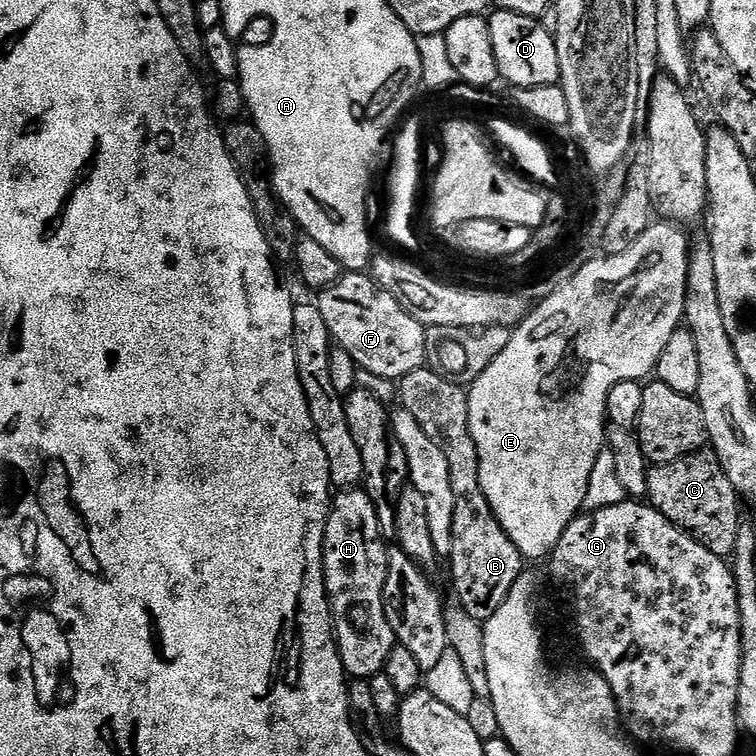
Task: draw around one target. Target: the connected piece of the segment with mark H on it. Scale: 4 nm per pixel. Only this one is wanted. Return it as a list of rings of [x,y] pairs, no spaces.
[[[357,486],[347,490],[340,490],[333,495],[328,510],[328,521],[326,522],[326,534],[324,535],[324,585],[328,591],[328,604],[332,608],[332,627],[336,633],[336,649],[344,663],[344,671],[352,678],[371,678],[381,675],[386,666],[386,658],[390,658],[390,650],[397,647],[396,635],[386,618],[384,609],[384,583],[388,577],[388,548],[385,537],[380,535],[380,523],[374,502],[368,496],[363,487]]]

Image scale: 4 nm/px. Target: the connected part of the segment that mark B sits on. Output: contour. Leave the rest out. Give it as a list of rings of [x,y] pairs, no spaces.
[[[423,367],[403,376],[398,381],[400,388],[399,407],[404,408],[414,419],[418,426],[426,430],[427,436],[438,445],[438,450],[446,454],[446,463],[450,465],[450,486],[454,486],[454,550],[450,557],[452,563],[452,588],[456,591],[456,600],[459,611],[470,614],[470,617],[478,621],[486,621],[506,602],[514,582],[518,582],[521,572],[525,571],[526,561],[524,556],[510,542],[506,530],[498,522],[490,502],[486,502],[486,494],[480,485],[480,471],[478,470],[478,450],[474,438],[470,434],[468,425],[468,394],[461,385],[454,382],[446,382],[434,371],[433,368]]]

